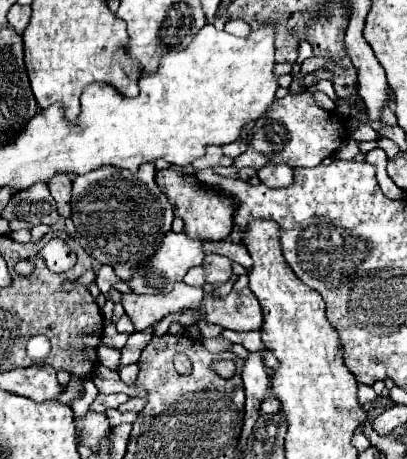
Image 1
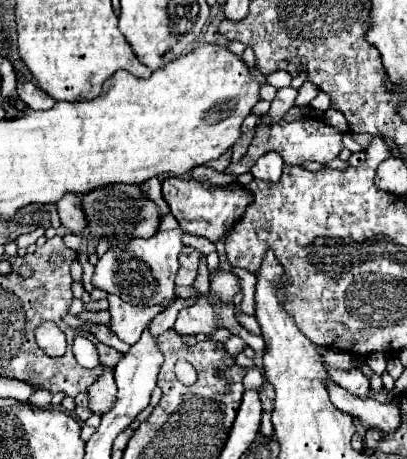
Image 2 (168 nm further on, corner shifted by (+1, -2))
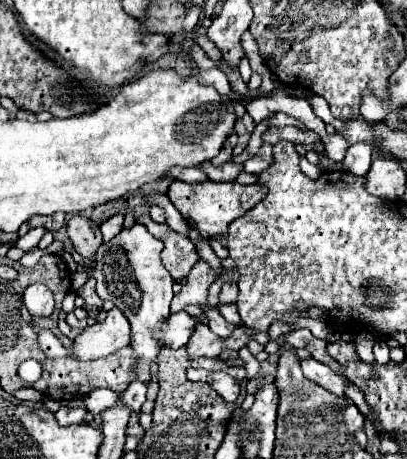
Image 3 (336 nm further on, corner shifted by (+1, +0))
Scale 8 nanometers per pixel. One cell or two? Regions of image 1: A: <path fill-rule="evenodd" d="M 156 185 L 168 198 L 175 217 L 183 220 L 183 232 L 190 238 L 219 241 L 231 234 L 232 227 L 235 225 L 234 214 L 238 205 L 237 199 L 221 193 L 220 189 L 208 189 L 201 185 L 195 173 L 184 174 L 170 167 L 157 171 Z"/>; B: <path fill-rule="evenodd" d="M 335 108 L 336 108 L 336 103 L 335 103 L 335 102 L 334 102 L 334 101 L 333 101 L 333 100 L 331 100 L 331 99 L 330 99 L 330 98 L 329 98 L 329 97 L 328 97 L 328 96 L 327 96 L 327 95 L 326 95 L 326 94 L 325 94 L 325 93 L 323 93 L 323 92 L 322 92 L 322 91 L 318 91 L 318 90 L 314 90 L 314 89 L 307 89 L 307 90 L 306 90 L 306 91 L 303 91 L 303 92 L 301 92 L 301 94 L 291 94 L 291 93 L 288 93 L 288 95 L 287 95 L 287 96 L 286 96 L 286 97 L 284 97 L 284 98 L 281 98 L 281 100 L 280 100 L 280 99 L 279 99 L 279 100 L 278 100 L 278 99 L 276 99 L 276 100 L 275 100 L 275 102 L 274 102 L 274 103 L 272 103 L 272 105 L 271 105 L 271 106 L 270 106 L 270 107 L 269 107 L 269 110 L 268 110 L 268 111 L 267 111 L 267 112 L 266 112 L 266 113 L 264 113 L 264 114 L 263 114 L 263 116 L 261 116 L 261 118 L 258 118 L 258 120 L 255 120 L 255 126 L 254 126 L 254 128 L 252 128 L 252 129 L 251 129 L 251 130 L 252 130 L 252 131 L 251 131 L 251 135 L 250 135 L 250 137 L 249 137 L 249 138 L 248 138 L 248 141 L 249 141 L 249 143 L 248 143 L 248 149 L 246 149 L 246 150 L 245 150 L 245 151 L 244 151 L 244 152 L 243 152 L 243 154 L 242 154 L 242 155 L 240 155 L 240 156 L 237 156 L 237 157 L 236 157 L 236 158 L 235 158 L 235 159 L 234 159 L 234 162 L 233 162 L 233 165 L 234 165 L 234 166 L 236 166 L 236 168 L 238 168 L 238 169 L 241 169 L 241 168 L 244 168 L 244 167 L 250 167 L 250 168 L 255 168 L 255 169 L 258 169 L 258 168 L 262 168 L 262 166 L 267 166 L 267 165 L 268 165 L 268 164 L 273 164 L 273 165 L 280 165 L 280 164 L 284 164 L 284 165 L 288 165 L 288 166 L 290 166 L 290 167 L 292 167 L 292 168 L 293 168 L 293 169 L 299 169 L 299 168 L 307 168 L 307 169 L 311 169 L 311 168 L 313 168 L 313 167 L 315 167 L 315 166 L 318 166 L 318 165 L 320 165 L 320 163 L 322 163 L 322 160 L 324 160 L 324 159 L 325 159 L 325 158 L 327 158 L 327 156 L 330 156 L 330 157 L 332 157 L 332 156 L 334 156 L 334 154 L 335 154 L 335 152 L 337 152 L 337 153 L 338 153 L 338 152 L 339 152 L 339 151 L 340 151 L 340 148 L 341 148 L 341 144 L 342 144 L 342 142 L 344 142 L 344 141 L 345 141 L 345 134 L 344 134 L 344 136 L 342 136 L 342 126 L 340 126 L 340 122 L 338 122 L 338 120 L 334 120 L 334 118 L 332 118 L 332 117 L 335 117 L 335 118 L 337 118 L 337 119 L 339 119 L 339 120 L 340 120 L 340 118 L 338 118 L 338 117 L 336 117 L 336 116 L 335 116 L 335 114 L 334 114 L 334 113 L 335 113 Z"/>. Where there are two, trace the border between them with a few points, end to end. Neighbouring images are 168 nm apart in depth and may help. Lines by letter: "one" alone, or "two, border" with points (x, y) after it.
A: one
B: two, border (312, 89), (313, 100), (316, 104), (333, 113)

